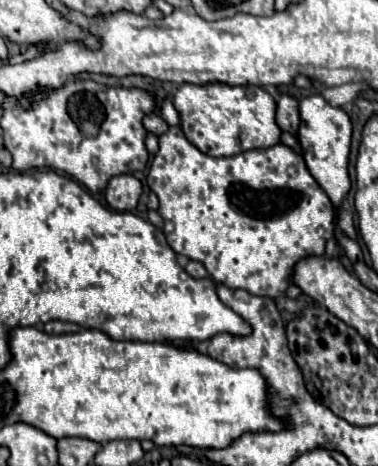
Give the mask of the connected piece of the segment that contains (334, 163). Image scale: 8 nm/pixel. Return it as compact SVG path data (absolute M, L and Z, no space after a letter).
M312 94L300 100L300 118L302 118L302 126L298 128L296 138L300 142L306 166L310 174L316 178L316 182L328 194L334 210L338 210L350 190L350 178L348 178L348 154L350 154L350 136L352 136L350 118L342 108L330 106L320 94Z

